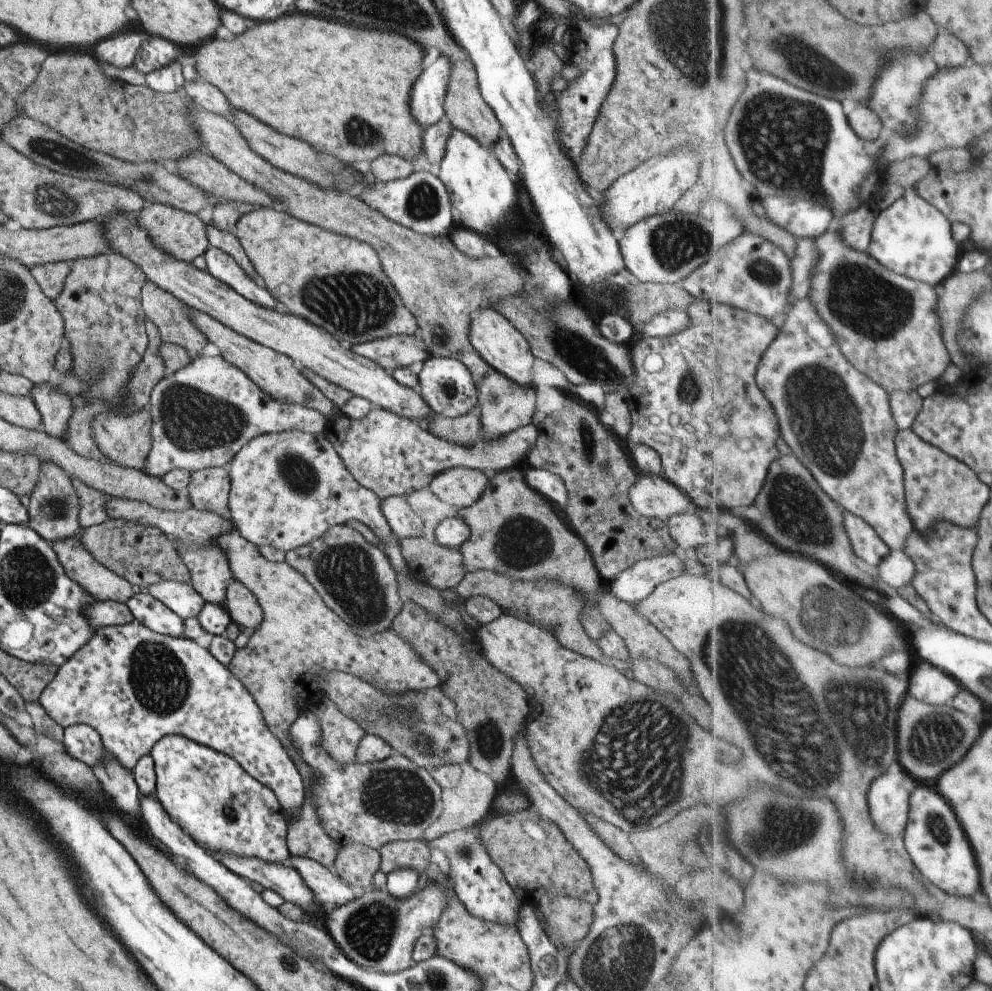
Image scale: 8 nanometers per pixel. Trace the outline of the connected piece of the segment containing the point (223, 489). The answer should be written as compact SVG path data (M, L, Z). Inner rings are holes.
M208 467L192 471L186 487L189 506L197 511L208 511L230 522L228 493L230 481L225 467Z

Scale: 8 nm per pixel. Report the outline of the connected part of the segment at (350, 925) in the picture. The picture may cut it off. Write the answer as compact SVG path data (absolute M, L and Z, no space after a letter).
M426 882L421 892L411 894L407 899L393 899L387 895L385 889L365 892L363 896L354 898L348 904L341 907L328 907L325 920L325 930L340 952L358 966L372 969L379 973L397 973L410 968L414 962L411 954L417 938L422 936L425 928L432 928L438 920L442 908L446 905L446 895L442 894L442 889L434 883Z

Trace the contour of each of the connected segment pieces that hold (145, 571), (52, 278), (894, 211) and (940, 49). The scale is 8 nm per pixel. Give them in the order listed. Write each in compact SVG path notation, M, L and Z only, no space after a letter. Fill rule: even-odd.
M106 519L100 524L86 527L78 538L80 546L104 568L129 582L146 588L160 579L185 583L190 575L173 544L157 528L118 519Z
M56 261L30 267L28 272L41 293L53 302L61 293L65 276L69 270L69 266L64 261Z
M914 190L914 192L909 192L909 196L902 195L885 210L880 210L868 253L871 253L887 269L939 288L948 277L956 273L955 270L958 268L959 246L955 246L955 240L954 235L951 234L951 222L945 217L945 214Z
M941 32L937 42L931 47L930 54L940 70L964 67L972 62L968 45L952 32Z

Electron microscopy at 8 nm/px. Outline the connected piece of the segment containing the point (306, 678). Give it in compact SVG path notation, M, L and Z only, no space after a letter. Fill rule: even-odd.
M234 527L215 537L214 544L224 553L232 579L251 592L262 612L259 626L249 633L248 642L243 648L234 650L227 668L253 698L266 728L278 739L298 768L305 788L301 809L286 822L287 853L291 857L312 859L320 866L331 869L341 846L325 835L314 814L314 807L308 798L312 771L290 746L286 736L289 726L303 709L313 714L313 706L317 706L321 700L329 700L316 685L320 676L329 671L355 676L385 694L425 691L438 687L440 681L414 647L391 628L372 637L353 631L326 608L301 574L285 562L267 561L258 552L258 547L244 540Z

